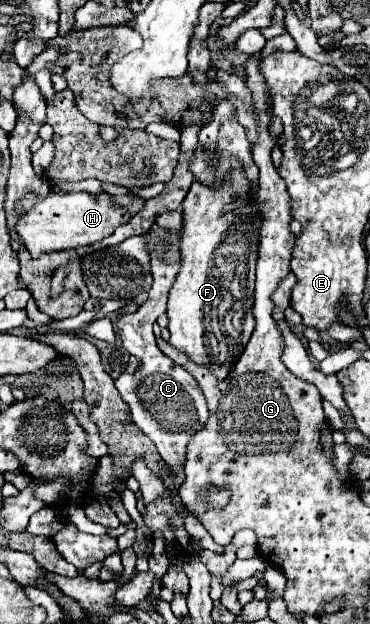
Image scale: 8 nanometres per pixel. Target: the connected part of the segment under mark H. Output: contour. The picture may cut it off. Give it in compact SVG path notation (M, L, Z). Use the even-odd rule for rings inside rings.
M50 193L46 199L38 199L36 195L26 195L22 201L20 221L16 223L16 231L22 237L26 249L32 257L42 253L62 251L62 249L78 249L84 245L92 245L104 237L110 237L116 227L128 223L132 219L126 207L116 205L108 193L90 195L90 193Z

